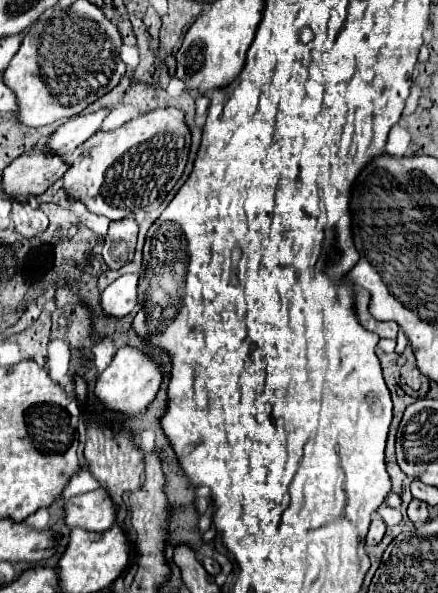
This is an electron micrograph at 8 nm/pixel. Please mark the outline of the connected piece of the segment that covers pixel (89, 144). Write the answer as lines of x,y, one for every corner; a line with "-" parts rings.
159,108
153,112
147,112
117,130
111,132
97,132
87,142
83,142
79,148
75,148
73,154
65,158
65,164
69,166
63,174
63,190
71,200
83,202
85,208
93,214
107,216
109,220
121,220
125,216
135,214
137,210
151,212
155,210
163,198
173,190
177,180
183,174
187,156
191,146
191,134
187,124
183,122
183,112
177,108

